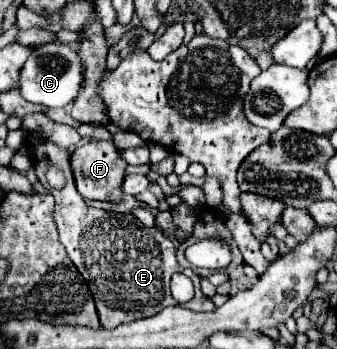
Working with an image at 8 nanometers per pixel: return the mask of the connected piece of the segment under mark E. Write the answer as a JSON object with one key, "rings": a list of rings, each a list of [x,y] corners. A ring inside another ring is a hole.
{"rings":[[[28,134],[26,140],[30,146],[34,146],[32,158],[34,158],[38,180],[56,198],[54,220],[58,226],[60,242],[64,244],[72,264],[88,282],[104,328],[112,330],[130,320],[152,316],[154,312],[160,312],[166,306],[176,306],[176,300],[170,294],[170,276],[174,272],[182,272],[190,276],[194,282],[196,294],[192,302],[184,304],[186,308],[198,310],[198,312],[210,312],[216,308],[212,300],[202,294],[200,278],[192,270],[180,268],[180,264],[176,264],[176,244],[170,236],[166,236],[160,228],[142,226],[140,220],[132,214],[126,216],[126,214],[116,214],[116,212],[106,212],[106,210],[86,206],[84,198],[76,192],[72,170],[68,166],[70,152],[58,148],[56,144],[46,140],[42,134]],[[48,168],[56,168],[64,172],[66,176],[64,188],[52,188],[46,182]]]}

